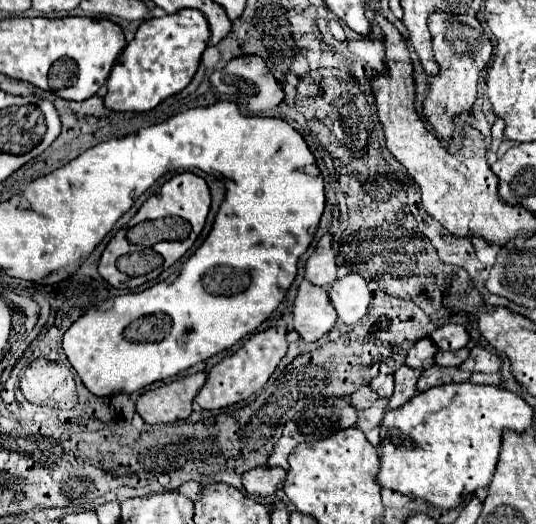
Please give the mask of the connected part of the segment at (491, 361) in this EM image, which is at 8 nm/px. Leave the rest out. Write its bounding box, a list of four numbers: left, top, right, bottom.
[460,347,502,373]

